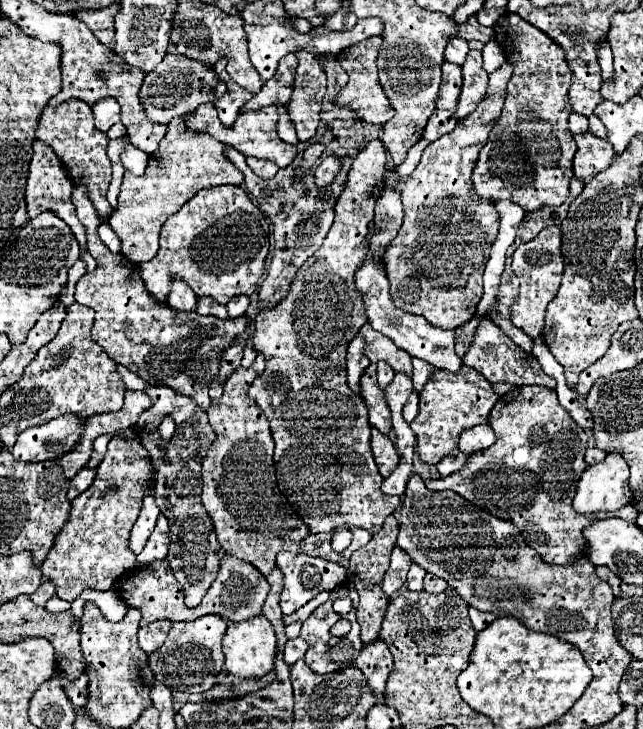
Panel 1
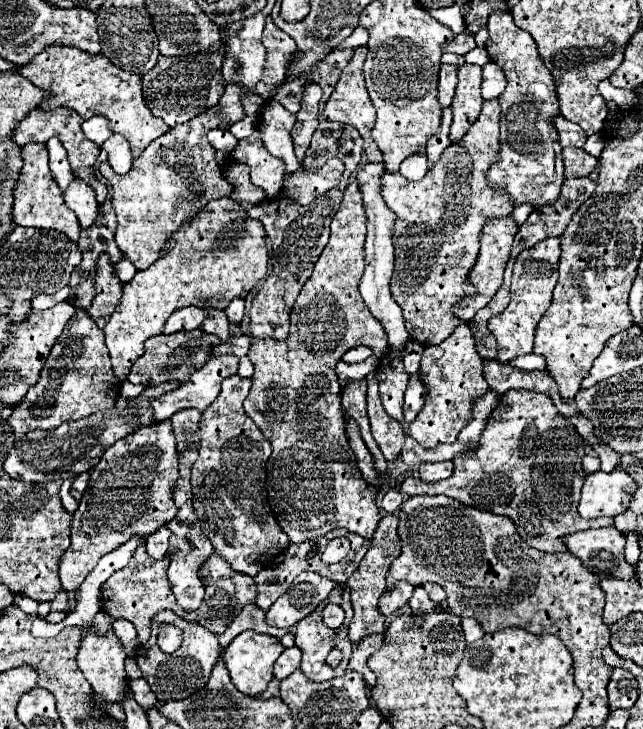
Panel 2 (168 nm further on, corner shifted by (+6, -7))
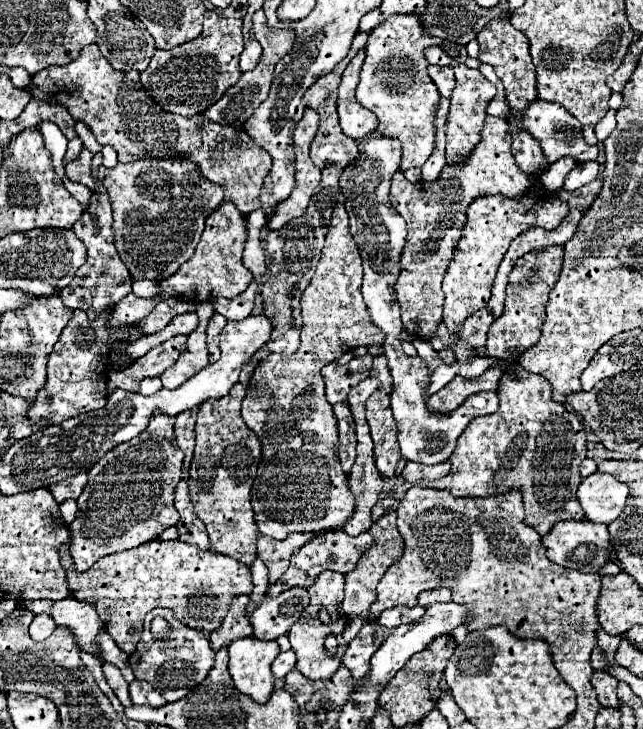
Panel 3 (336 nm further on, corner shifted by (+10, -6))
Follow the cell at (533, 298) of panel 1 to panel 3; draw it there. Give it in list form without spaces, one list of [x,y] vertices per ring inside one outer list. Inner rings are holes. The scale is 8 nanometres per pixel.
[[[548,246],[542,250],[532,250],[526,252],[524,256],[520,256],[510,272],[510,280],[508,280],[508,288],[506,288],[506,306],[500,318],[496,318],[490,324],[488,330],[488,342],[486,342],[486,354],[492,358],[500,358],[500,360],[518,360],[520,354],[528,348],[534,346],[540,338],[540,326],[544,322],[544,308],[548,302],[548,294],[554,288],[558,276],[560,276],[560,268],[562,268],[562,246]]]

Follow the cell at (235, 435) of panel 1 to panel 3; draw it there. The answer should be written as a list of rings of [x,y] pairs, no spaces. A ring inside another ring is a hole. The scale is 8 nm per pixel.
[[[238,382],[232,386],[228,396],[206,400],[200,406],[196,420],[196,450],[190,464],[188,488],[196,516],[206,524],[210,550],[252,566],[256,560],[256,540],[260,530],[256,528],[250,490],[262,458],[262,448],[258,436],[244,424],[240,416],[244,394],[246,388]]]

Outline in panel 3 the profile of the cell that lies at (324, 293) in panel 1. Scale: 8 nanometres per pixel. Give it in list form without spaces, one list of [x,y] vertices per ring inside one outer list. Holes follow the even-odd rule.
[[[338,204],[334,206],[334,214],[332,214],[332,222],[330,222],[330,228],[328,228],[328,234],[326,234],[326,244],[322,248],[322,256],[320,256],[320,262],[316,266],[316,274],[312,276],[310,284],[306,286],[306,290],[302,292],[302,298],[300,298],[300,306],[302,306],[302,334],[300,334],[300,348],[292,354],[292,356],[280,356],[280,354],[268,354],[266,358],[262,358],[258,364],[256,364],[256,370],[250,378],[250,384],[246,388],[246,398],[242,402],[242,418],[246,422],[246,426],[250,430],[256,432],[256,436],[260,438],[262,442],[262,462],[258,466],[258,474],[254,478],[254,486],[252,486],[252,508],[254,508],[254,516],[256,516],[256,524],[260,528],[262,534],[270,536],[270,538],[276,538],[276,540],[282,540],[286,538],[288,534],[292,532],[322,532],[322,530],[328,530],[328,528],[340,528],[340,524],[348,522],[352,518],[352,512],[354,512],[354,496],[348,488],[348,476],[342,472],[340,468],[340,458],[336,456],[336,444],[338,444],[338,428],[336,428],[336,416],[332,412],[332,404],[326,400],[326,392],[324,392],[324,380],[320,376],[320,370],[324,364],[328,362],[334,362],[338,360],[342,354],[358,348],[358,346],[380,346],[384,342],[384,334],[380,328],[376,328],[370,320],[370,314],[368,314],[368,308],[362,300],[362,294],[360,294],[360,286],[362,286],[362,258],[360,258],[360,252],[358,252],[358,246],[356,242],[352,240],[352,234],[350,234],[350,224],[348,224],[348,212],[344,208],[344,204]]]

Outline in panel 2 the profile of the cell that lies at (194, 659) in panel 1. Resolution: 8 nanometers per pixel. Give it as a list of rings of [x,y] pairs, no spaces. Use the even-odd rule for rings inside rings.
[[[166,609],[166,611],[156,613],[156,617],[152,617],[150,639],[148,639],[146,645],[138,647],[136,663],[138,663],[138,667],[142,671],[142,677],[148,681],[148,685],[156,693],[158,701],[166,703],[166,701],[172,701],[172,699],[186,699],[192,693],[204,689],[204,685],[206,685],[206,681],[210,677],[210,671],[212,671],[212,667],[216,665],[216,661],[220,657],[220,651],[222,651],[222,647],[218,643],[218,635],[210,633],[208,629],[204,629],[198,623],[188,623],[182,617],[178,617],[174,611]],[[162,623],[172,623],[178,629],[182,629],[182,633],[184,633],[182,647],[176,653],[172,653],[172,655],[162,653],[158,643],[156,643],[156,633],[158,633]]]

